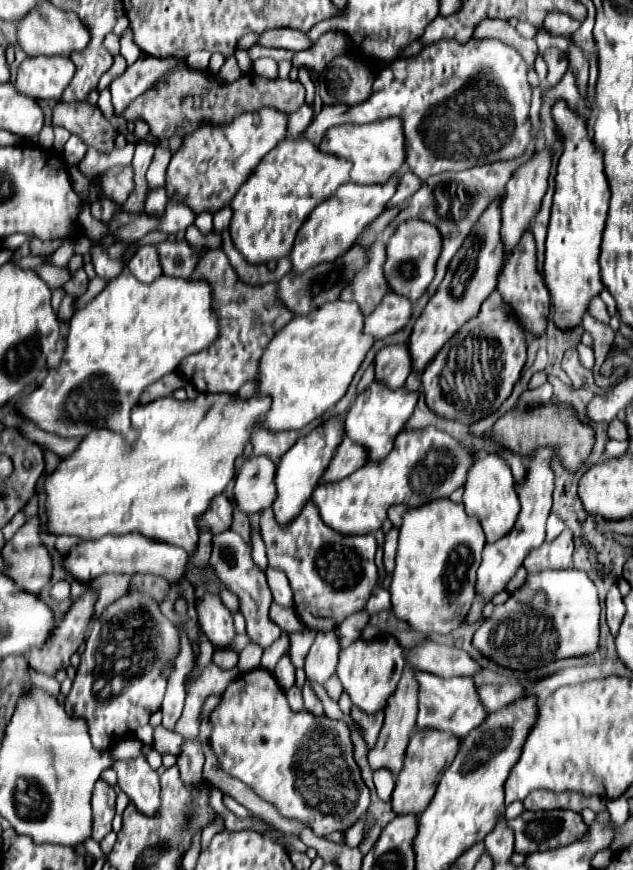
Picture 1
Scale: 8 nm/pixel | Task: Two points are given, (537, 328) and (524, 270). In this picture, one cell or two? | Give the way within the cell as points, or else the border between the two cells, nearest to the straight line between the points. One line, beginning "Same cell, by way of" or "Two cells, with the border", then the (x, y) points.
Same cell, by way of (519, 307)

